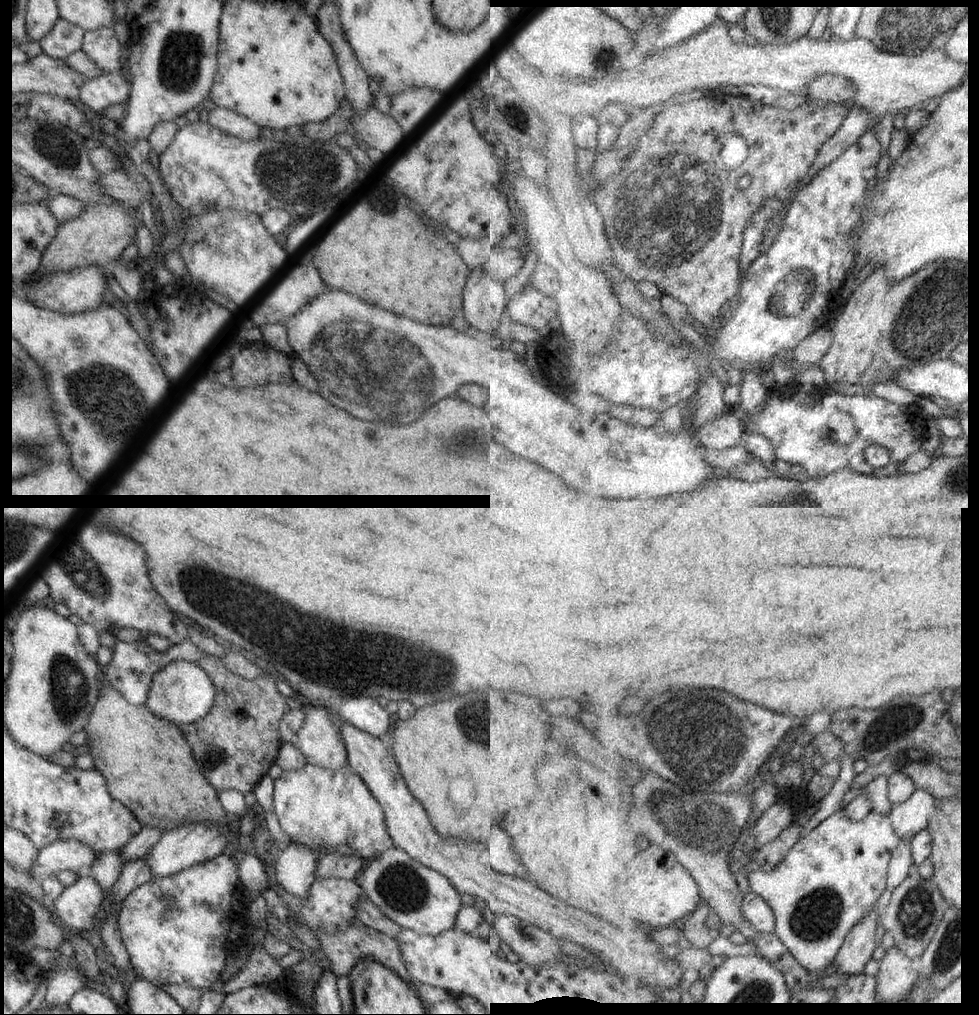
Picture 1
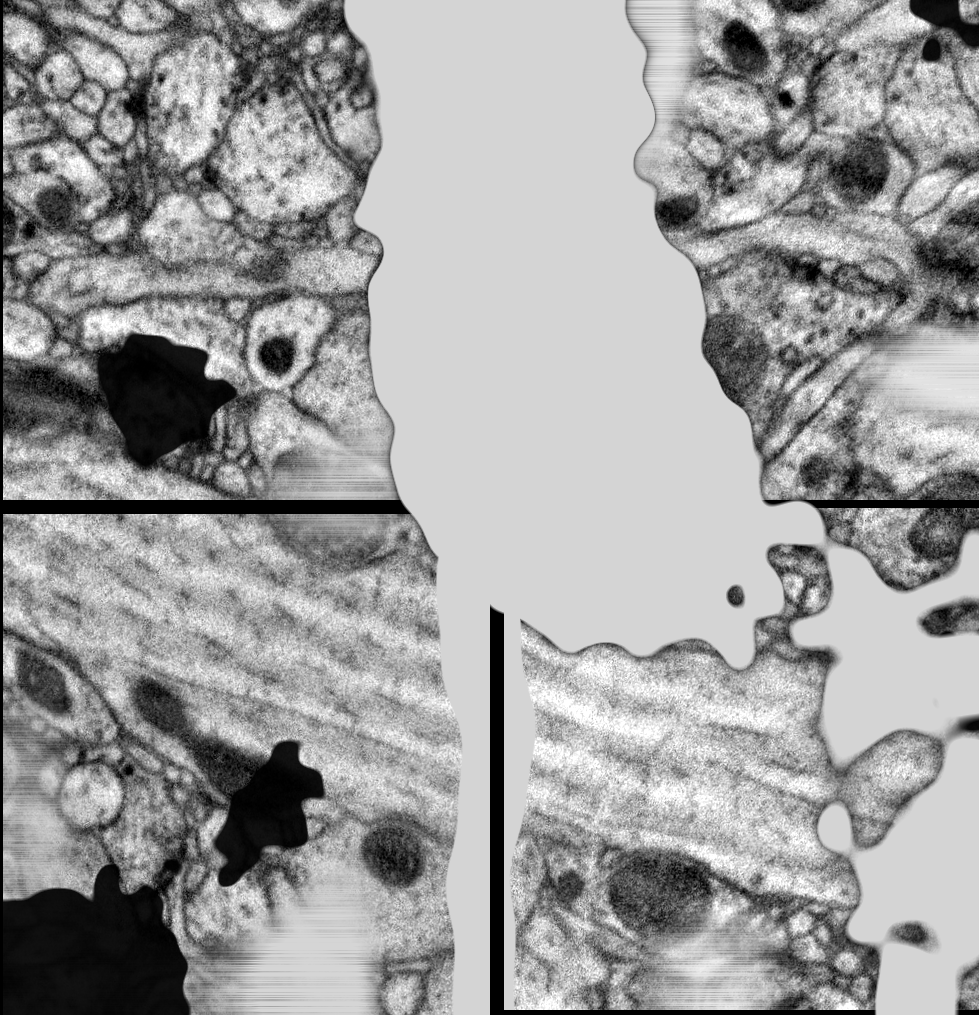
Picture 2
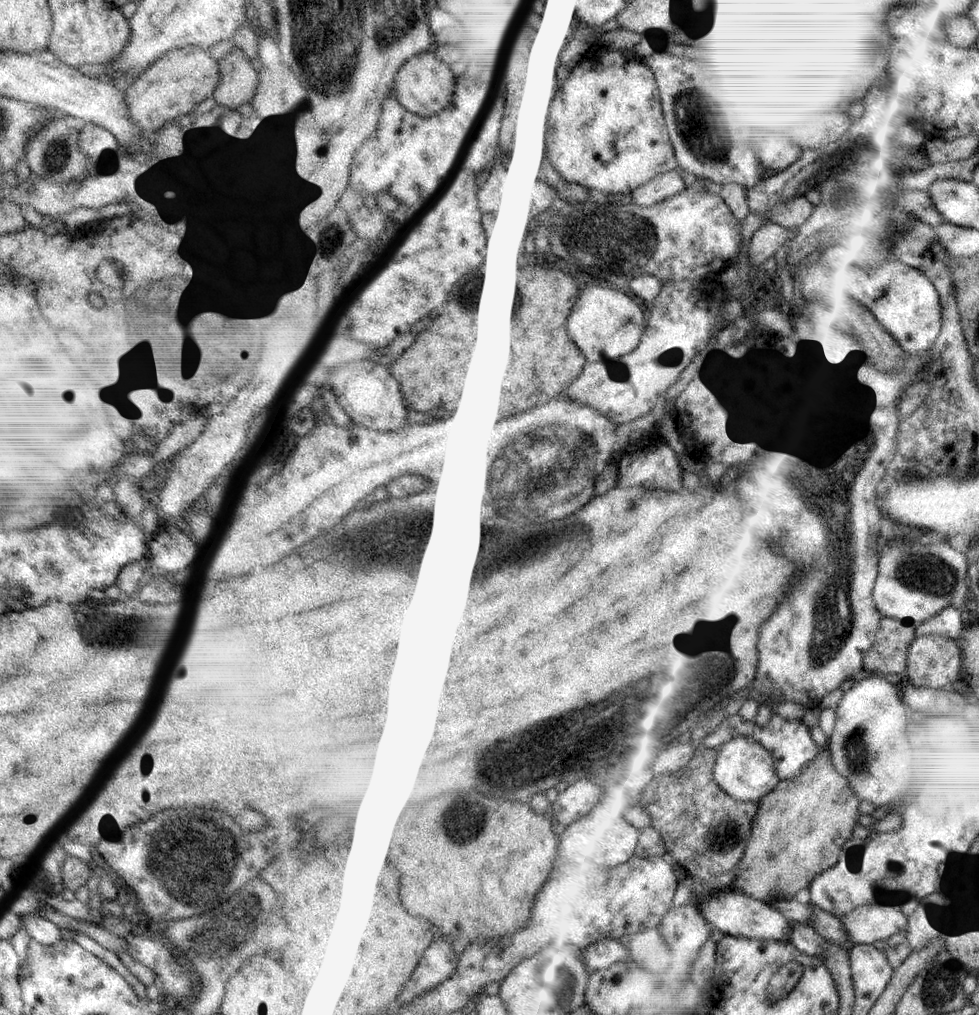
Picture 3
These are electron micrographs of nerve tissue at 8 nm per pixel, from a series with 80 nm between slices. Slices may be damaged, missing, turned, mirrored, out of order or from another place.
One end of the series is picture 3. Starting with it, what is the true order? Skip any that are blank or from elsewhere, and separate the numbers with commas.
3, 1, 2

